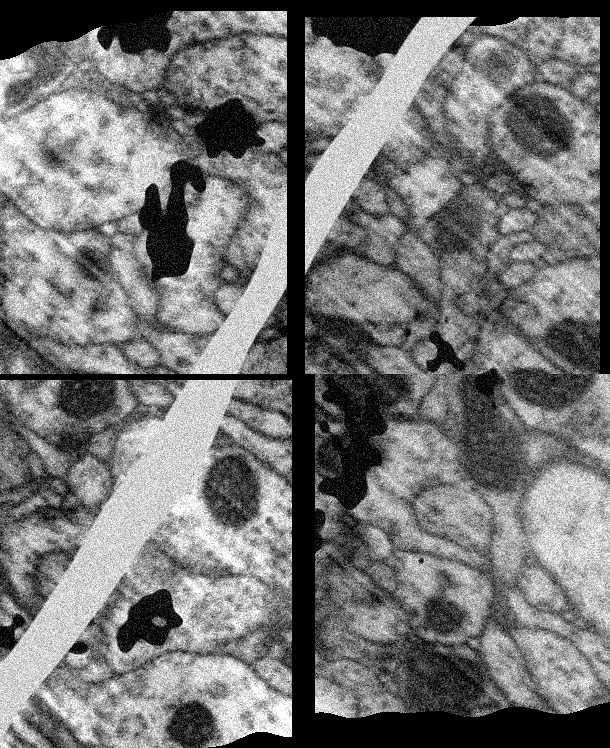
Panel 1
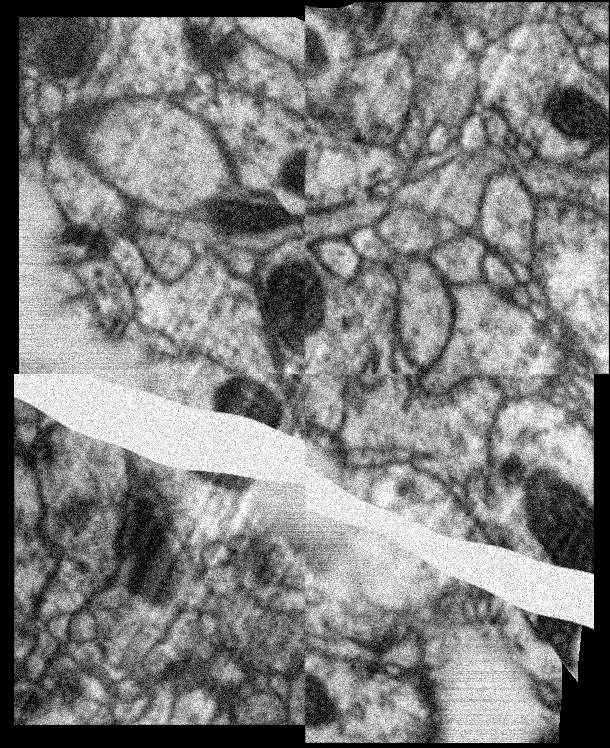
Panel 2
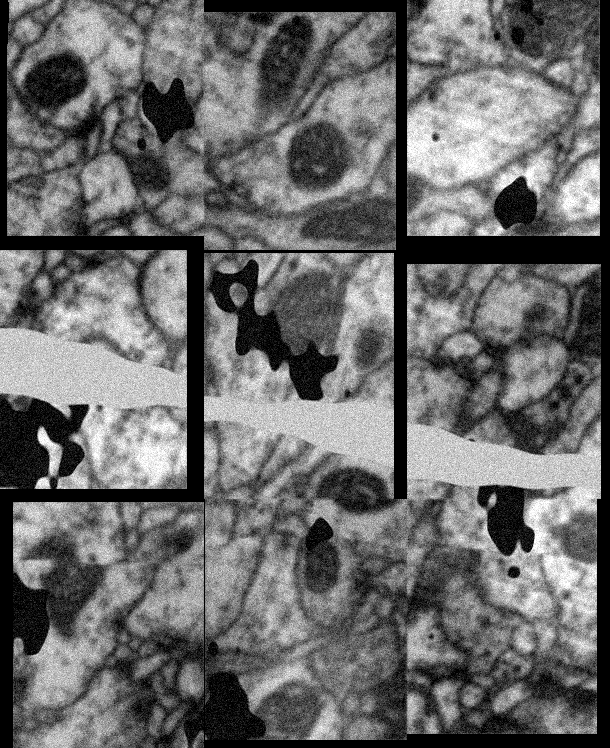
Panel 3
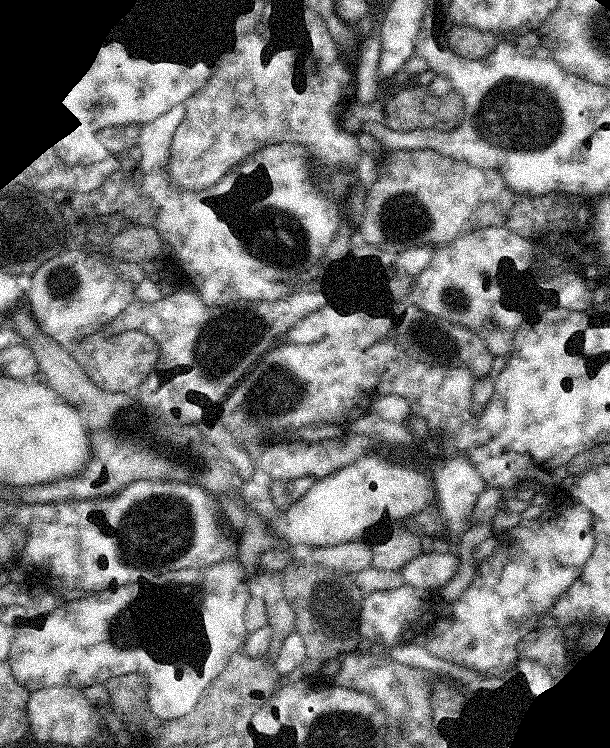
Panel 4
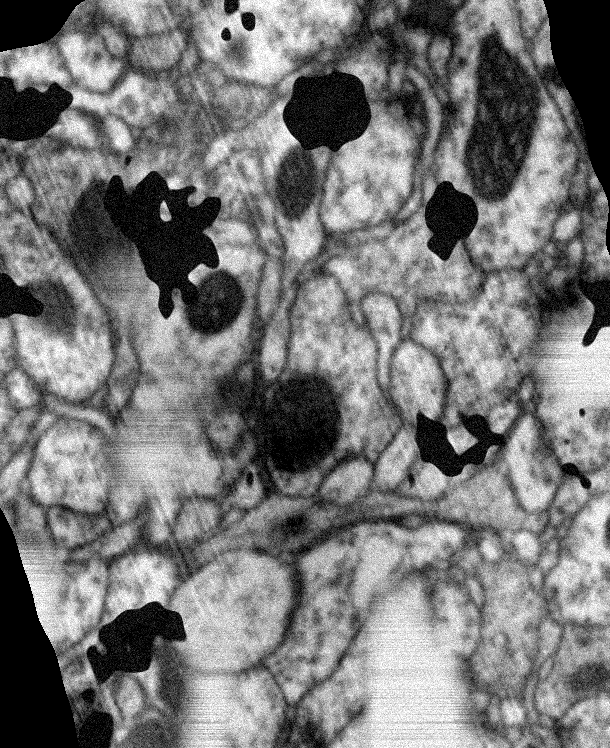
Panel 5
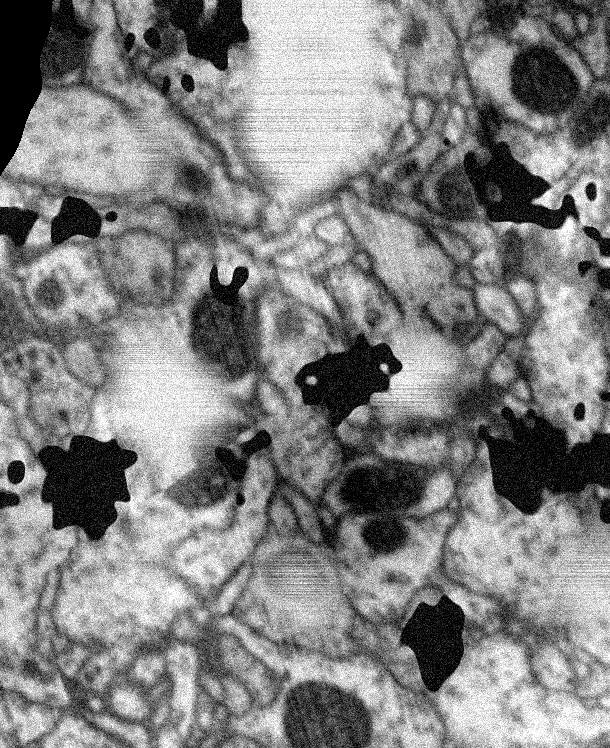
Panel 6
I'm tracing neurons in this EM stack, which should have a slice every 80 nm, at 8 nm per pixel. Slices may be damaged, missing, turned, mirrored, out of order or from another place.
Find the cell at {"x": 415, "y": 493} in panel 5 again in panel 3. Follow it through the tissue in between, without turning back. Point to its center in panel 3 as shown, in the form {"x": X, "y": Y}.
{"x": 179, "y": 214}

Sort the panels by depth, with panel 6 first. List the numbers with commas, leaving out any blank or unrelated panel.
6, 4, 1, 3, 2, 5

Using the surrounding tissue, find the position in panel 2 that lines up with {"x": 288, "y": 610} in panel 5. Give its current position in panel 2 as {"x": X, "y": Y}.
{"x": 230, "y": 143}

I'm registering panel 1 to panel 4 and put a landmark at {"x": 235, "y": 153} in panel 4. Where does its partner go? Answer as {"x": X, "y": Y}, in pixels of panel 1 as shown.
{"x": 203, "y": 584}

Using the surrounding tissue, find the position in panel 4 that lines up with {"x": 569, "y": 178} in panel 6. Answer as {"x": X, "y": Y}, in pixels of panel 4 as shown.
{"x": 422, "y": 717}

